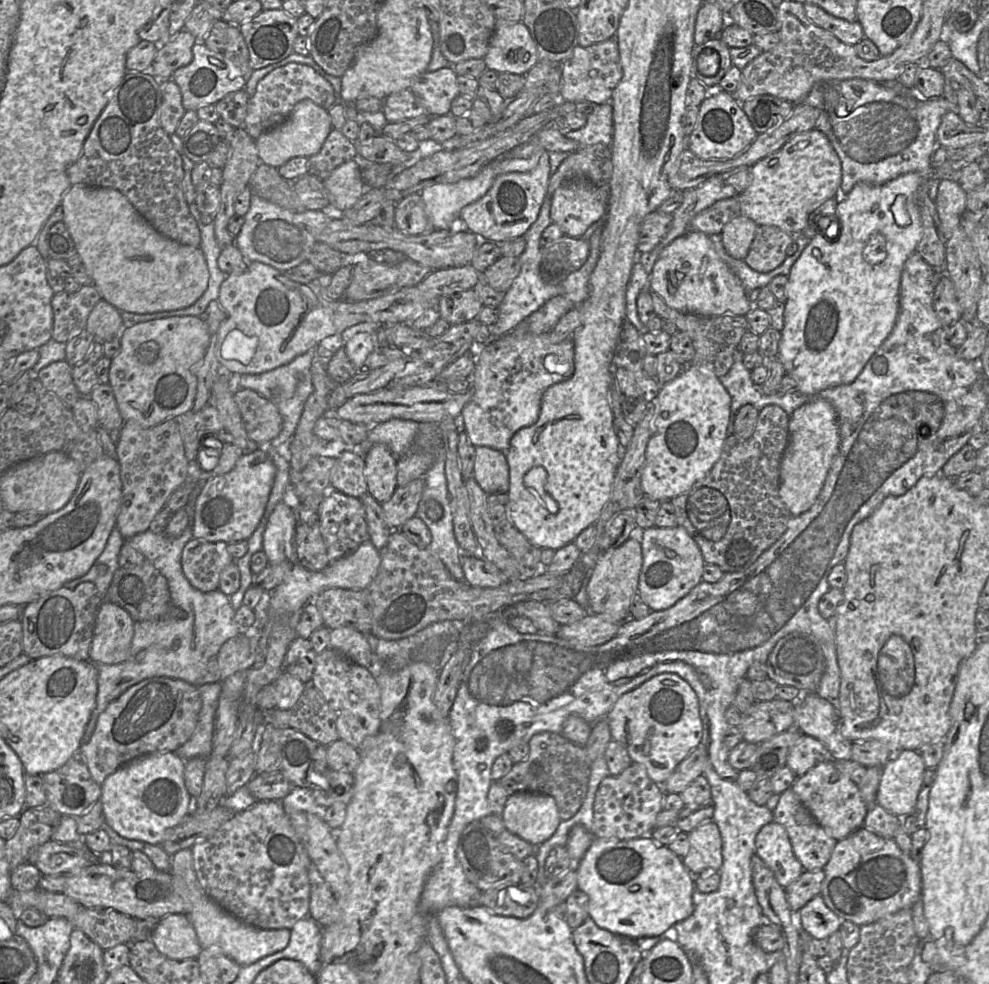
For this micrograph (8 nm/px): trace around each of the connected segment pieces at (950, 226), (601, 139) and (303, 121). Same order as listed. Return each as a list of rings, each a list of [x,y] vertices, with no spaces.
[[[942,179],[936,199],[936,207],[940,217],[942,233],[947,241],[955,228],[960,225],[966,211],[967,192],[959,182]]]
[[[610,103],[602,104],[591,115],[587,116],[584,127],[568,131],[566,137],[578,144],[578,149],[595,144],[611,146],[613,140],[613,108]]]
[[[303,100],[296,104],[285,122],[263,133],[256,140],[260,161],[279,168],[292,158],[311,157],[321,150],[332,129],[328,111],[311,100]]]

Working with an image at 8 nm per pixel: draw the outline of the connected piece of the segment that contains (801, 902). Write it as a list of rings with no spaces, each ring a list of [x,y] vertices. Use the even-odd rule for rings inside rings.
[[[824,869],[804,871],[797,880],[785,888],[788,904],[794,913],[798,913],[810,900],[821,894],[824,879]]]

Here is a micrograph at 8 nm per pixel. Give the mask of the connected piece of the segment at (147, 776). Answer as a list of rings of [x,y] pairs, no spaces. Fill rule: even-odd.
[[[167,752],[143,756],[119,768],[101,785],[104,821],[120,837],[160,845],[165,831],[192,812],[192,797],[184,784],[185,760]]]

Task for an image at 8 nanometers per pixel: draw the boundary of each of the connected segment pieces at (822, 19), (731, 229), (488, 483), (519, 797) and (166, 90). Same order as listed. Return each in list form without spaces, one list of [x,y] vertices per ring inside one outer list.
[[[803,4],[807,17],[817,26],[831,32],[843,43],[856,45],[865,38],[862,25],[837,18],[815,4]]]
[[[742,215],[730,220],[721,232],[722,241],[728,254],[736,259],[744,260],[758,226],[755,221]]]
[[[476,447],[474,478],[488,495],[507,493],[510,479],[505,453],[490,447]]]
[[[531,792],[508,796],[501,818],[507,830],[533,846],[551,838],[561,822],[555,799]]]
[[[173,79],[161,81],[160,91],[160,125],[170,136],[176,133],[176,129],[186,110],[183,106],[180,88]]]

